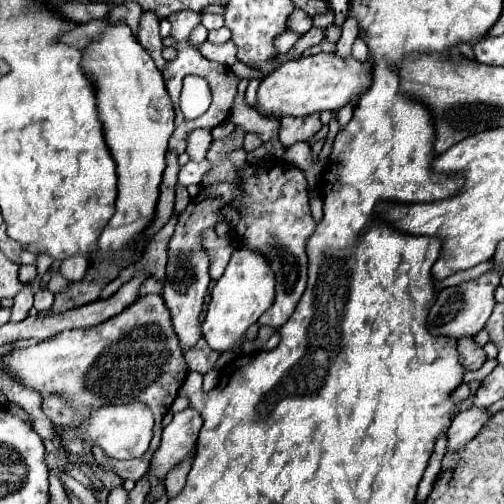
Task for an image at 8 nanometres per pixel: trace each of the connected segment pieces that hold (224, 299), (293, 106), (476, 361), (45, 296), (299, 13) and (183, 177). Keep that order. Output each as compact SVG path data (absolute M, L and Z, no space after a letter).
M236 248L230 264L226 266L222 278L216 282L212 290L212 302L206 312L206 320L202 322L204 340L208 346L220 354L234 350L246 336L246 330L272 306L274 302L274 278L272 270L268 270L268 262L260 258L260 254L252 254L252 250Z
M320 52L316 56L300 56L298 60L288 60L280 64L274 72L260 80L256 92L258 112L264 116L294 116L304 118L308 114L316 114L322 110L340 110L352 98L354 102L358 96L370 86L370 62L360 64L352 56L342 60L334 52L326 54Z
M460 338L458 350L460 350L460 360L464 362L464 368L468 370L480 370L482 364L486 362L486 354L482 346L474 342L474 338Z
M40 288L40 290L36 292L36 296L34 296L34 308L36 308L38 312L50 310L52 302L54 302L54 294L52 294L48 288Z
M294 9L290 14L290 18L286 20L286 30L292 30L296 34L304 34L312 28L312 18L303 10Z
M188 162L186 166L180 168L178 172L178 184L180 186L190 186L190 184L198 184L202 180L202 174L208 172L208 162Z

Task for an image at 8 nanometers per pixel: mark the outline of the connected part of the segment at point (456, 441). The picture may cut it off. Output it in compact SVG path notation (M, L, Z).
M472 406L464 412L458 412L448 430L448 450L458 450L466 442L470 442L488 420L490 420L488 408Z

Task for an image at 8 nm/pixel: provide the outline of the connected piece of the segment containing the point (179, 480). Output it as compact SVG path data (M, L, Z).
M192 458L188 462L182 462L172 474L168 474L168 478L166 478L166 496L168 496L168 500L172 500L174 496L178 496L182 492L186 476L190 472L190 466L192 466Z

